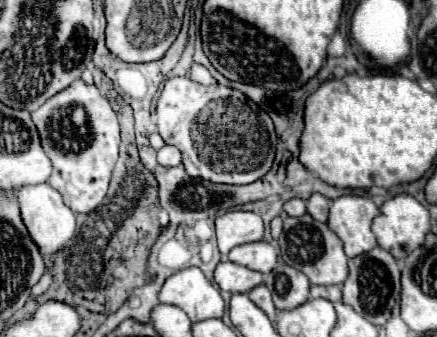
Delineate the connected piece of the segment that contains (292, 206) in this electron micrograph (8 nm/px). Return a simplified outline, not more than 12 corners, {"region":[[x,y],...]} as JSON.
{"region":[[300,198],[284,204],[288,216],[298,218],[306,214],[306,204]]}

